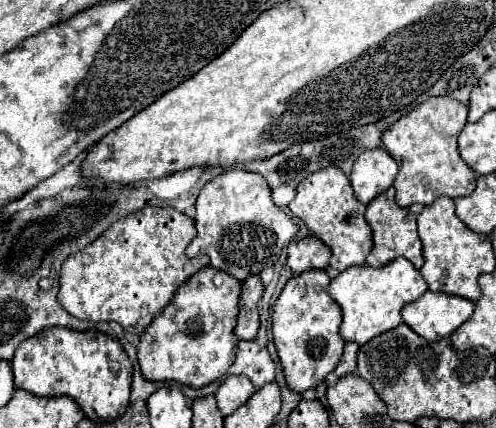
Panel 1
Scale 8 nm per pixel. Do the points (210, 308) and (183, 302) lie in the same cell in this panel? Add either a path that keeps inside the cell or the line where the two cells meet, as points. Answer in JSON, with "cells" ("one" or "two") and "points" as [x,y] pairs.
{"cells":"one","points":[[202,297]]}

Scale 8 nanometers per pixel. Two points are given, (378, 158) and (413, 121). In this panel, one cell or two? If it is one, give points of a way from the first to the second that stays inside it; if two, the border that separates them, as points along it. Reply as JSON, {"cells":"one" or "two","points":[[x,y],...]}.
{"cells":"two","points":[[382,146],[392,155],[392,158],[396,160],[399,166],[399,172],[396,176],[396,179],[394,180],[393,186]]}

